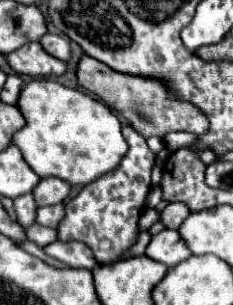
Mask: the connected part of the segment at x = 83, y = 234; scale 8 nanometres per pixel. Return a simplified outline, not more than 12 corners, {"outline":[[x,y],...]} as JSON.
{"outline":[[128,152],[66,204],[60,240],[116,262],[138,238],[156,154]]}

